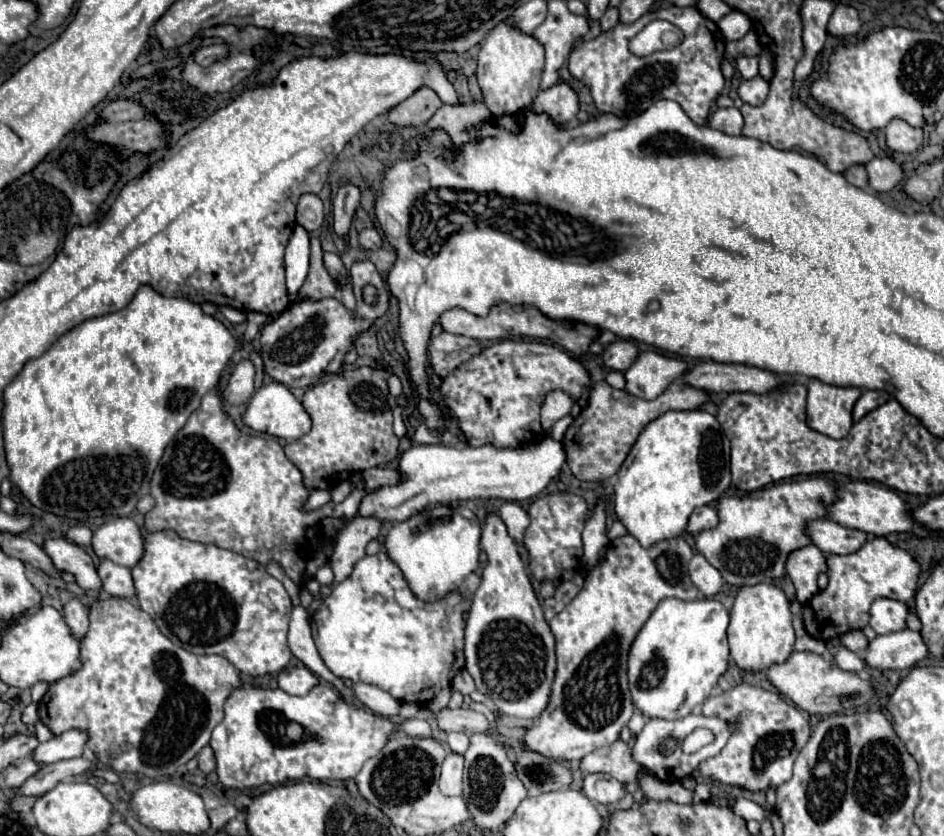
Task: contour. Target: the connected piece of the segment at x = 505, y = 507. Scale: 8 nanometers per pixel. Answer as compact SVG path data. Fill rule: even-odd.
M507 501L507 503L501 505L499 515L501 515L503 523L507 525L509 535L511 535L517 543L521 543L521 541L523 541L523 531L525 531L527 525L529 525L529 517L527 517L527 513L521 509L521 505L515 503L515 501Z

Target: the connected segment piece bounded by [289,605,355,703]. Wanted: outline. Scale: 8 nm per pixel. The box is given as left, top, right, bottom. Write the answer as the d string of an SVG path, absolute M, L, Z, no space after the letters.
M295 605L293 607L293 613L291 613L291 625L289 625L289 649L291 653L303 661L317 677L321 677L323 681L331 683L333 687L339 689L339 693L343 695L345 701L353 703L355 695L351 689L347 689L343 685L343 681L339 677L335 677L327 667L325 663L321 661L317 649L315 649L315 643L313 643L313 637L311 637L311 627L309 627L309 615L307 611L301 607L301 605Z

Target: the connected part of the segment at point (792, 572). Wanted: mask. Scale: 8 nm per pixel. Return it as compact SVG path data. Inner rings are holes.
M805 545L789 553L785 571L795 583L796 599L801 604L807 603L819 592L817 578L825 569L825 555L815 545Z

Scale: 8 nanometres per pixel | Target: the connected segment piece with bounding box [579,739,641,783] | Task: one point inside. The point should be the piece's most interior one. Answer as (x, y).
(615, 760)

